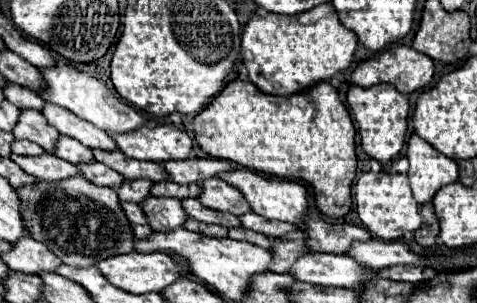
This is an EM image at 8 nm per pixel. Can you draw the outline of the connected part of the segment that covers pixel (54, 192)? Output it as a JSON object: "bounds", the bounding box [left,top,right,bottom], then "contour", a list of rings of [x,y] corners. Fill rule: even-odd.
{"bounds":[17,176,135,268],"contour":[[[79,176],[79,178],[67,178],[67,180],[59,180],[59,182],[37,182],[35,186],[17,190],[17,194],[23,202],[23,218],[25,218],[25,226],[31,234],[31,238],[43,242],[67,266],[87,268],[87,266],[95,266],[97,262],[101,262],[105,258],[129,254],[135,250],[135,246],[133,246],[135,234],[125,216],[125,210],[119,204],[117,192],[113,188],[95,186],[89,180],[85,180],[83,176]]]}

